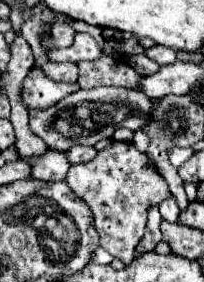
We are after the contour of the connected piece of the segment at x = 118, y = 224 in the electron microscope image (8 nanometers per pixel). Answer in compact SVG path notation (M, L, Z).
M115 141L107 149L99 151L93 161L73 165L65 179L95 215L99 245L127 265L135 259L135 247L145 233L147 209L169 197L167 181L157 173L157 167L149 163L151 159L139 153L133 143Z

